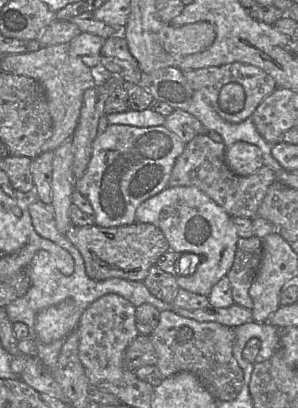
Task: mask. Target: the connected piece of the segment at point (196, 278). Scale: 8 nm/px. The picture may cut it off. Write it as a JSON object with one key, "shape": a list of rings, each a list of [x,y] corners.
{"shape":[[[193,186],[167,187],[142,202],[135,219],[137,223],[149,223],[159,228],[170,250],[200,257],[192,274],[176,277],[180,289],[208,297],[214,285],[230,271],[239,239],[236,227],[232,217],[200,189]]]}

